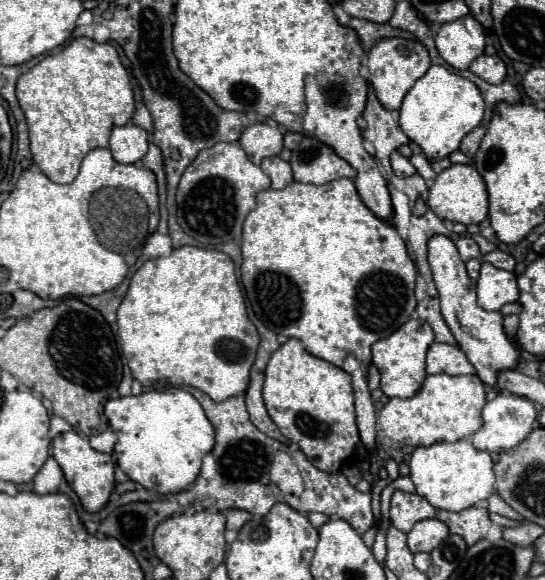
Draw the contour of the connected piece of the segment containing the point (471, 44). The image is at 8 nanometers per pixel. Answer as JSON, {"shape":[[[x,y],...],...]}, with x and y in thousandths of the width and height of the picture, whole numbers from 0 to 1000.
{"shape":[[[853,28],[846,34],[813,41],[798,62],[798,79],[824,114],[853,121],[886,93],[890,55],[883,41],[868,34],[868,28]]]}

